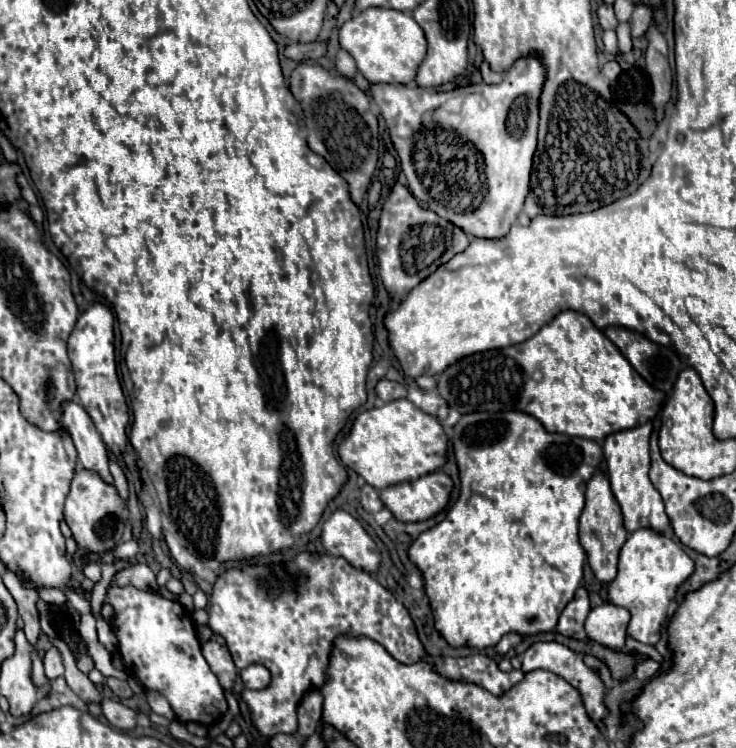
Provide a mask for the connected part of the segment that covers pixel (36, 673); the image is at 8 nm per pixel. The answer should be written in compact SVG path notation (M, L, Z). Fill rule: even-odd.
M35 653L33 655L33 671L31 671L31 677L33 677L33 683L35 685L41 685L47 681L47 677L43 675L43 665L41 665L41 657Z

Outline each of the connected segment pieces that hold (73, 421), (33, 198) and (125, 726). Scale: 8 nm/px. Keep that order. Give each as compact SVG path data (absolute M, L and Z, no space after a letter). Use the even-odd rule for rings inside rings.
M65 401L61 405L59 421L61 421L61 425L65 425L69 435L73 437L81 467L97 469L97 473L101 473L101 477L105 477L105 481L113 483L113 477L107 467L107 461L109 461L107 447L105 447L99 431L95 429L89 413L77 401Z
M21 175L21 177L17 177L17 181L19 181L19 185L21 185L21 193L23 193L23 199L29 203L29 205L37 205L39 203L39 199L37 199L37 193L35 193L35 189L29 185L29 181Z
M103 697L101 709L103 709L105 719L107 719L113 727L119 727L119 729L123 729L123 731L129 731L129 729L133 729L133 727L137 725L137 713L131 711L131 707L119 703L119 701L113 701L113 699Z

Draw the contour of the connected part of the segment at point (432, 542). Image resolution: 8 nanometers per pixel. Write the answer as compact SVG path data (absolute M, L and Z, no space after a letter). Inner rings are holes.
M471 413L459 419L459 423L453 427L453 437L451 437L451 447L457 467L459 467L459 479L461 479L461 493L457 501L451 505L447 511L445 519L437 523L435 527L423 531L417 541L411 543L407 555L409 561L417 565L425 579L425 595L429 597L429 605L433 611L435 619L435 629L441 633L441 637L451 645L451 647L475 647L475 649L487 649L495 647L499 639L507 633L517 633L517 635L533 635L533 633L543 633L543 631L553 631L557 627L557 619L561 609L573 599L573 593L577 591L581 579L583 579L583 563L585 563L585 551L579 545L577 537L577 525L579 525L579 515L583 511L583 501L585 501L585 485L595 473L595 469L601 463L603 451L601 447L591 441L591 439L581 439L581 437L567 437L567 435L551 435L543 429L543 425L529 417L527 413Z

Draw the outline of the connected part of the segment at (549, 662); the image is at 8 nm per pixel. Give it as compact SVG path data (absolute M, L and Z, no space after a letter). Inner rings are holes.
M545 641L533 643L533 645L525 651L525 655L523 655L523 667L521 667L521 669L523 669L525 673L529 673L529 671L533 671L533 669L547 669L547 671L553 671L553 673L561 675L565 681L569 681L573 687L579 689L579 693L583 695L585 709L587 709L589 717L591 717L595 723L601 721L601 719L607 715L607 711L609 711L607 705L605 705L607 689L605 689L605 685L603 685L603 681L601 681L601 677L599 677L599 671L587 667L587 665L583 663L583 659L577 657L577 653L571 651L569 647L565 647L565 645L561 645L561 643L555 643L555 641L549 641L549 643L545 643Z

